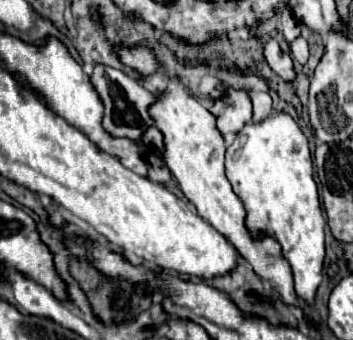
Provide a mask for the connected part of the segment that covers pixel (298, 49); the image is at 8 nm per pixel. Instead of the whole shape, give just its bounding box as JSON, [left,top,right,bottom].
[290,36,308,64]

